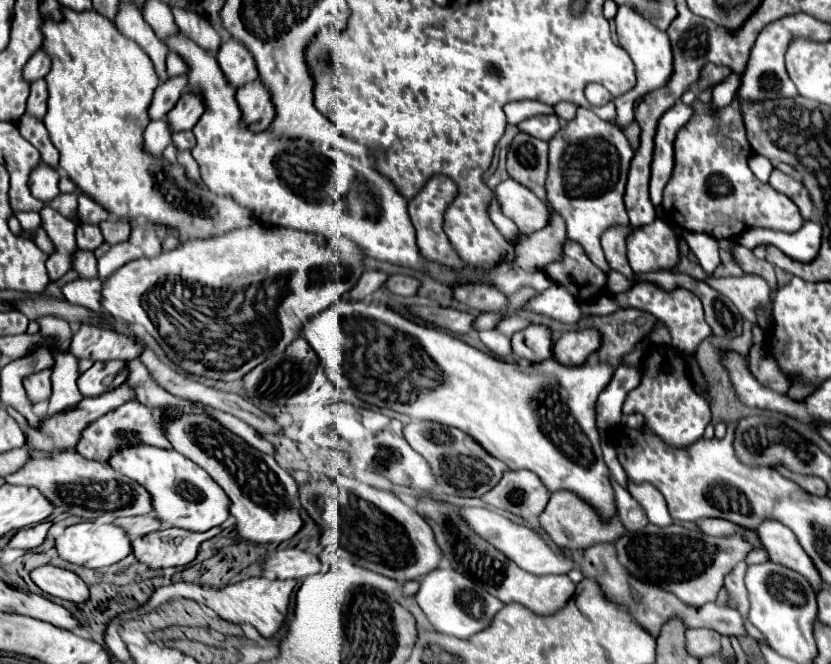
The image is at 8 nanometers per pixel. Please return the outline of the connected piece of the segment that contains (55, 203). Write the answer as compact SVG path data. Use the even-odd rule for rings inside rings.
M60 193L58 197L54 197L52 199L52 203L48 203L52 209L56 209L60 215L64 215L64 217L72 217L72 213L76 211L76 205L78 205L78 201L76 201L76 195L72 193L72 195L64 195L64 193Z

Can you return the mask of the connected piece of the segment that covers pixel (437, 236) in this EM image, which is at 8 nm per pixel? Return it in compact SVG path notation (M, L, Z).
M434 175L426 187L408 203L408 213L410 213L410 219L416 227L416 239L418 239L418 247L420 247L420 253L430 259L430 261L440 261L444 265L452 265L452 267L464 267L466 263L460 261L460 257L456 255L456 251L452 249L444 229L442 229L442 215L446 211L446 207L452 203L452 199L456 197L456 185L444 177L444 175Z

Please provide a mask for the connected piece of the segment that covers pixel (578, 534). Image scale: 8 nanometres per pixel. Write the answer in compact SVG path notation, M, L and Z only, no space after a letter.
M570 491L552 493L546 509L542 511L542 515L538 519L540 519L540 527L552 537L552 541L558 547L566 547L570 551L584 551L596 543L614 543L624 531L618 517L604 523L588 503L580 501L580 497Z

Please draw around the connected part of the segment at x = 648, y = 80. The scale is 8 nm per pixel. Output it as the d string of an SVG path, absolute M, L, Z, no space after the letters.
M620 5L618 7L618 13L614 17L614 23L616 23L616 35L618 35L618 43L628 51L628 55L632 57L634 65L636 65L636 85L620 95L620 97L612 97L608 90L598 83L589 83L585 89L585 97L594 106L601 106L609 101L616 103L616 117L614 117L614 125L618 129L624 129L628 127L632 121L634 121L634 107L640 97L644 97L646 93L654 91L654 89L660 89L664 87L672 73L674 73L674 57L672 57L672 47L670 47L670 39L668 39L668 33L652 27L652 23L648 23L644 17L636 15L630 7L626 5Z

